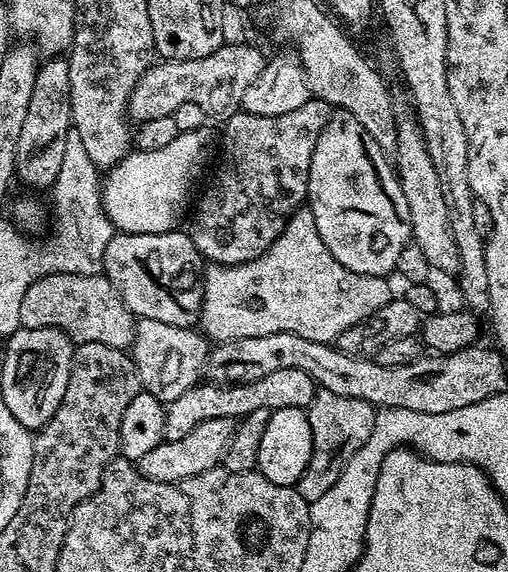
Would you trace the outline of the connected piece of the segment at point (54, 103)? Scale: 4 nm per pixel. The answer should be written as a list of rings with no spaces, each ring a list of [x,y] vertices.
[[[63,58],[48,60],[51,61],[44,61],[38,67],[30,105],[27,106],[16,146],[16,179],[31,188],[52,187],[63,162],[66,135],[72,127],[69,63]]]

